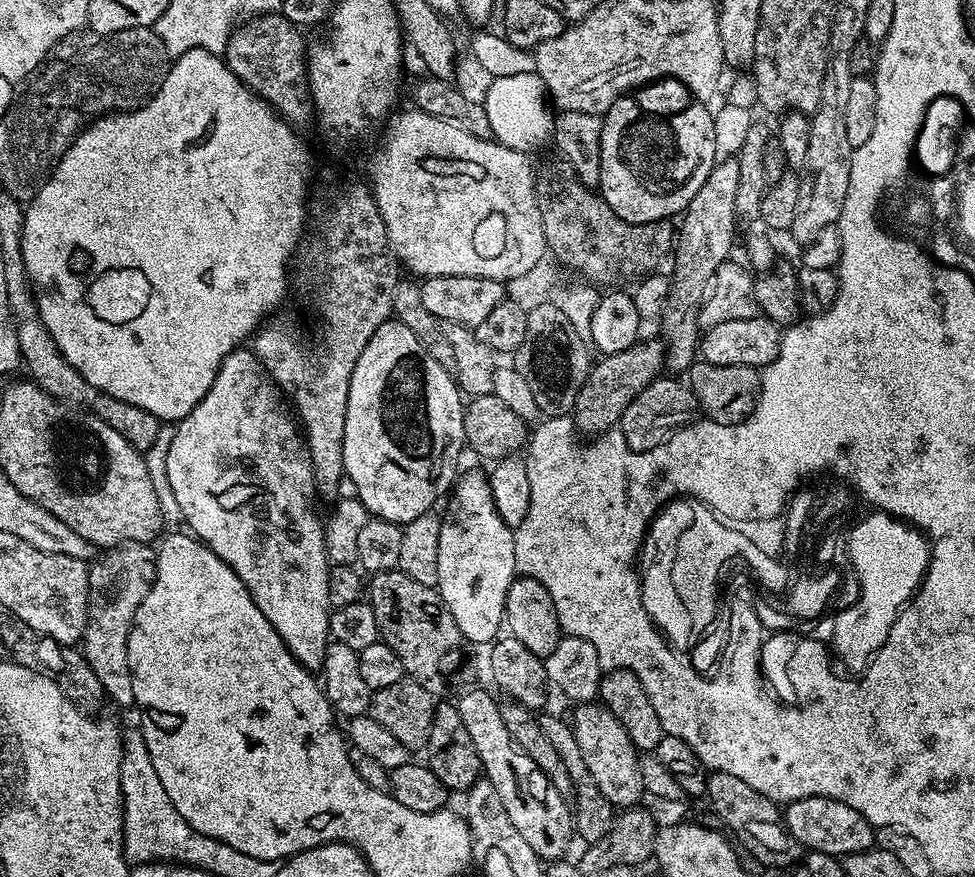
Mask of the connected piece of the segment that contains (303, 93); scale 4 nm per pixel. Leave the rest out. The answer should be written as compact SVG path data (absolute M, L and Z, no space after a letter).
M261 14L241 23L229 36L226 49L229 70L293 126L301 126L314 116L308 95L304 36L283 14Z

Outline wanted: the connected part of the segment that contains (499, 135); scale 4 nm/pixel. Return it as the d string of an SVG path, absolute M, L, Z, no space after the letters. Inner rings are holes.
M514 74L505 78L493 77L483 102L493 139L515 152L532 154L553 141L555 111L547 96L547 88L539 75Z

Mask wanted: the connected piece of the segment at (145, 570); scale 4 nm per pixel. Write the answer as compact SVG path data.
M121 544L107 549L88 570L88 621L84 627L82 651L90 670L94 670L98 678L103 695L109 696L114 703L121 704L124 708L131 709L136 702L128 661L128 635L134 614L138 614L138 606L142 606L142 598L146 598L156 580L156 554L157 549L152 544Z

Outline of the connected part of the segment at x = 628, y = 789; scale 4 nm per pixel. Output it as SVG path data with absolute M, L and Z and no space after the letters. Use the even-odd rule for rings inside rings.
M580 702L575 705L575 708L576 713L570 716L572 733L574 738L578 738L578 750L582 750L582 758L586 761L586 766L590 766L590 778L594 778L598 790L602 790L602 794L606 794L606 798L617 809L627 810L639 805L640 796L642 797L644 792L644 783L640 773L638 749L630 742L630 734L622 730L622 722L618 722L618 718L614 718L614 714L610 714L610 710L599 702Z

